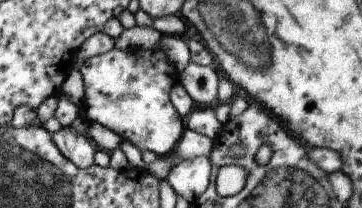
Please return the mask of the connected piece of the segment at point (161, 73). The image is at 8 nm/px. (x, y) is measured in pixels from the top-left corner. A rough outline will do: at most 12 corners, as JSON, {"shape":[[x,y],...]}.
{"shape":[[160,50],[88,58],[84,122],[172,154],[184,120]]}

